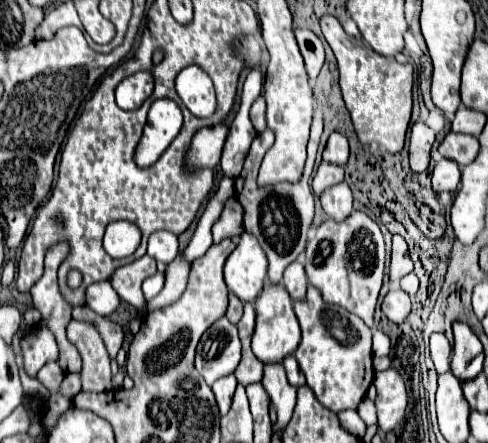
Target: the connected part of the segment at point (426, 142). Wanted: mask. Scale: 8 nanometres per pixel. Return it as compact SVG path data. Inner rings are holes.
M415 122L411 126L411 136L409 136L409 160L411 160L411 170L413 172L423 172L429 166L429 150L435 142L435 132L423 124Z

